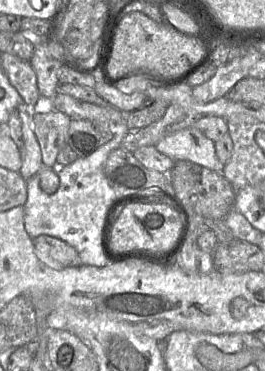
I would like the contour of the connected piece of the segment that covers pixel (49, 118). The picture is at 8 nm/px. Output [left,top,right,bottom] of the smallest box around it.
[33,109,70,166]

